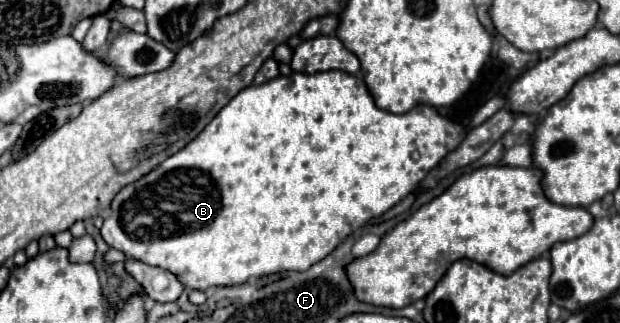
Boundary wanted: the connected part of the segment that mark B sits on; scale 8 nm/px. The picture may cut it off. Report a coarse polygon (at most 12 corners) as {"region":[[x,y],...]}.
{"region":[[250,85],[102,239],[188,289],[306,271],[464,129]]}

